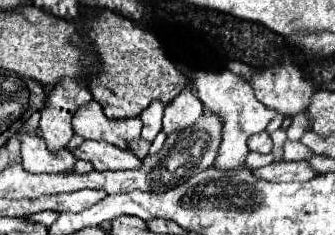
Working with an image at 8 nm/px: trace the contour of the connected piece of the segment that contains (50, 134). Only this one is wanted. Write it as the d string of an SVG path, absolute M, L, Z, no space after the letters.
M62 78L48 94L46 108L40 112L40 134L48 144L50 152L58 152L66 148L70 138L74 136L72 118L78 106L90 104L90 90L72 78Z

